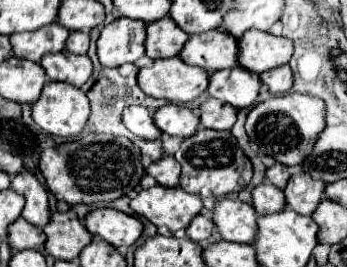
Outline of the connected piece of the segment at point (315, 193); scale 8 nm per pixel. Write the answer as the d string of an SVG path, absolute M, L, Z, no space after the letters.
M300 170L290 176L288 186L284 188L286 204L298 214L312 216L312 212L324 198L324 188L326 188L324 180L314 180L308 172Z

